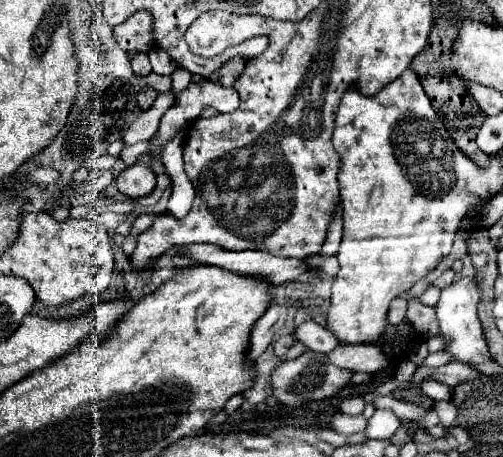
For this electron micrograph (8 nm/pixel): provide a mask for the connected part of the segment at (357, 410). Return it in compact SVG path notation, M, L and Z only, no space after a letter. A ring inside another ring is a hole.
M350 397L350 399L342 401L340 411L346 413L346 415L362 415L364 405L366 405L366 401L362 397Z

